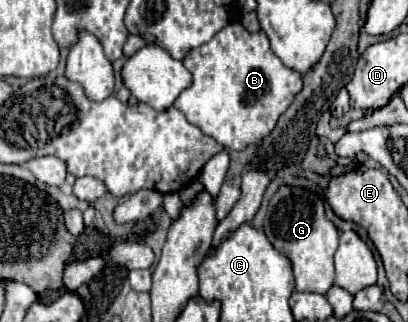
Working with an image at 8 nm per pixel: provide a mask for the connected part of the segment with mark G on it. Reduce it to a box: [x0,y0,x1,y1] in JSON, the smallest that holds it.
[263,185,339,293]

